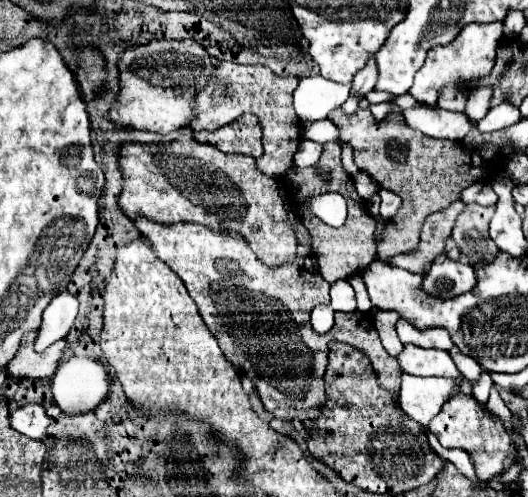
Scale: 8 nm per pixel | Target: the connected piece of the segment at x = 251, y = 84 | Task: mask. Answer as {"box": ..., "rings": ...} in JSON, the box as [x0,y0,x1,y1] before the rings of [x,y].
{"box":[190,62,302,178],"rings":[[[218,62],[212,78],[196,96],[196,118],[192,120],[190,126],[192,130],[214,132],[238,120],[246,112],[254,114],[260,120],[262,146],[264,146],[264,154],[256,158],[256,166],[262,174],[270,178],[282,178],[286,170],[292,168],[294,154],[302,140],[300,118],[296,116],[292,108],[292,92],[296,84],[298,84],[298,78],[276,76],[270,68],[260,66],[260,64],[244,66],[236,62],[224,62],[220,68],[220,62]]]}

